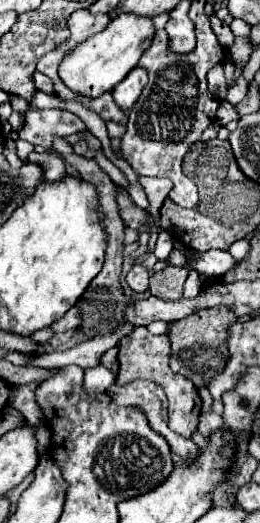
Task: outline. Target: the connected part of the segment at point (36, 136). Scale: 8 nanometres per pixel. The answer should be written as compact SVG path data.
M28 110L26 114L26 124L20 130L20 138L34 144L42 146L44 150L50 150L54 136L70 136L70 134L80 134L86 132L86 124L74 116L72 112L64 110Z

